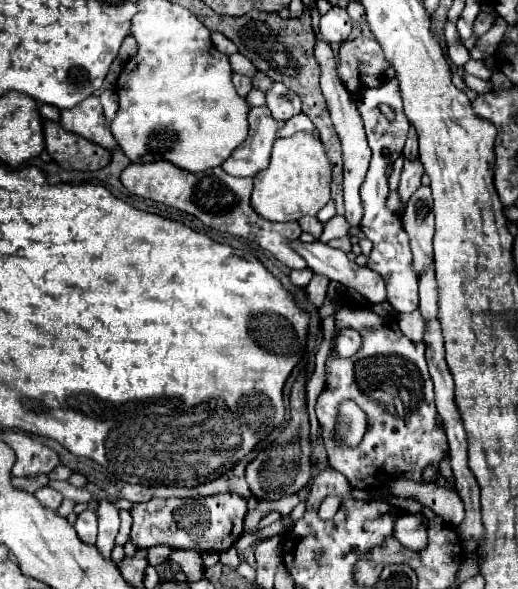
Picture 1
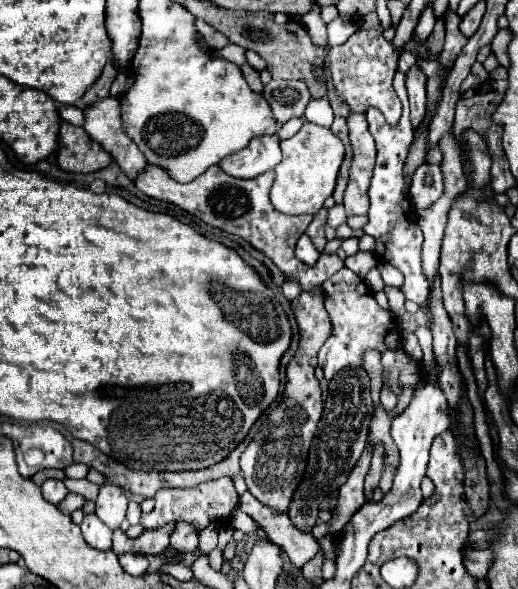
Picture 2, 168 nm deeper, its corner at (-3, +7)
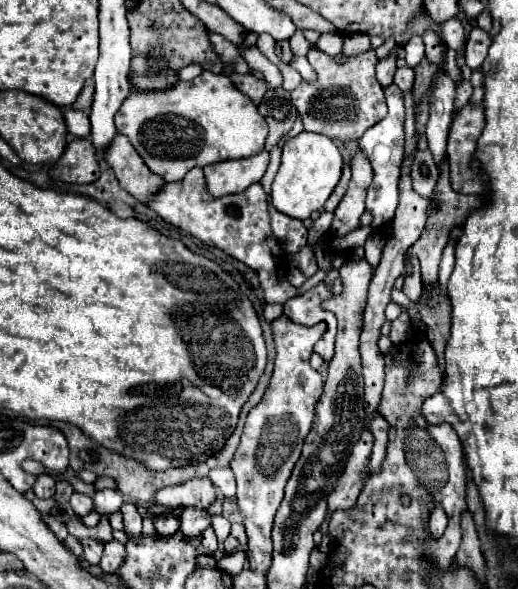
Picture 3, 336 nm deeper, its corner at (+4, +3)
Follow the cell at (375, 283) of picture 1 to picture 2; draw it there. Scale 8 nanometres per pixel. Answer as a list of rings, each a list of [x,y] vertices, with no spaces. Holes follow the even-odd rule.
[[[385,285],[383,291],[385,291],[387,299],[389,299],[389,309],[393,311],[393,315],[401,317],[401,315],[405,313],[405,307],[403,307],[405,297],[403,297],[403,293],[401,293],[397,287],[389,287],[389,285]]]

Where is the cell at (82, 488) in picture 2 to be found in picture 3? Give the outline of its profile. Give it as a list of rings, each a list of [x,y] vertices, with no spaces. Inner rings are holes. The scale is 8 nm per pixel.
[[[74,493],[72,499],[70,499],[70,505],[72,505],[72,509],[74,509],[74,513],[76,513],[78,517],[84,517],[84,515],[88,515],[90,509],[92,509],[92,497],[82,495],[82,493]]]

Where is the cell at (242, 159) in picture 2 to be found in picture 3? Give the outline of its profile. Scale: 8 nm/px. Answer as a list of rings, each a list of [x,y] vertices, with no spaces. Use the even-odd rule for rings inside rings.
[[[260,151],[258,155],[234,161],[222,161],[208,165],[204,169],[206,189],[212,197],[224,197],[242,193],[252,183],[258,183],[268,169],[268,151]]]

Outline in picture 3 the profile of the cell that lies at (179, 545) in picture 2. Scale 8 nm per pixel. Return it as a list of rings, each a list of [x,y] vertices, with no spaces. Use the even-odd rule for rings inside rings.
[[[188,507],[188,509],[182,511],[182,515],[180,515],[180,531],[188,539],[198,537],[206,527],[210,527],[210,519],[206,517],[206,513],[202,509]]]

